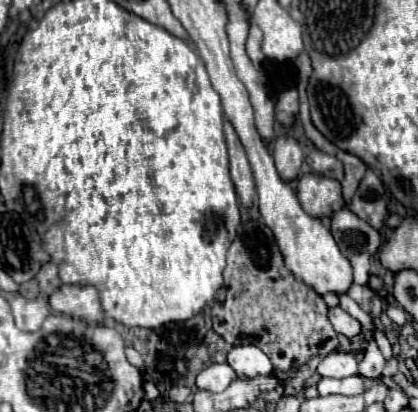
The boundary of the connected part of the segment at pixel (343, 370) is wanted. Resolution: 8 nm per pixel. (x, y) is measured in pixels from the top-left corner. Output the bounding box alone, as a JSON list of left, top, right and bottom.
[316,351,358,377]

